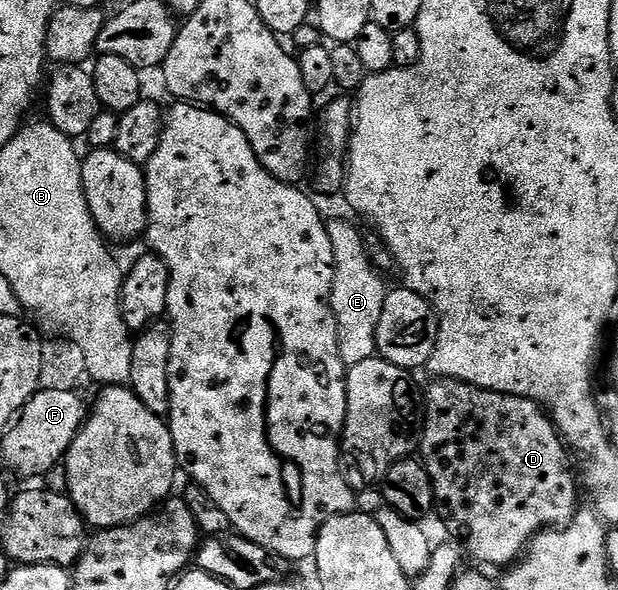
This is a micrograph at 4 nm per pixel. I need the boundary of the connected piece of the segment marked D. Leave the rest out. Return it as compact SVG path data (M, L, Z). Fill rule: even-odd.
M437 379L436 381L433 381L433 384L431 384L430 387L426 389L426 391L424 388L423 426L421 428L421 437L419 440L419 459L420 462L424 463L425 468L427 469L427 473L431 477L431 485L433 486L433 497L435 500L436 510L439 512L439 515L441 511L442 521L445 522L446 525L449 526L450 529L458 535L458 537L456 536L456 538L460 540L460 542L463 544L464 550L467 552L468 558L470 555L471 558L478 559L479 562L486 563L486 565L489 567L501 567L500 569L508 568L510 565L516 563L517 560L525 554L529 544L532 543L533 538L541 534L541 532L546 529L556 529L568 523L569 520L577 514L579 510L579 504L577 504L577 483L579 487L579 479L578 476L577 479L575 476L573 476L573 471L571 468L569 468L568 454L570 455L570 452L567 450L566 444L563 442L557 428L553 426L552 418L550 418L550 416L546 414L540 403L535 403L531 399L524 399L523 397L519 397L518 395L504 395L503 393L499 393L498 391L484 391L482 387L476 387L475 385L471 385L470 383L460 383L458 379Z

